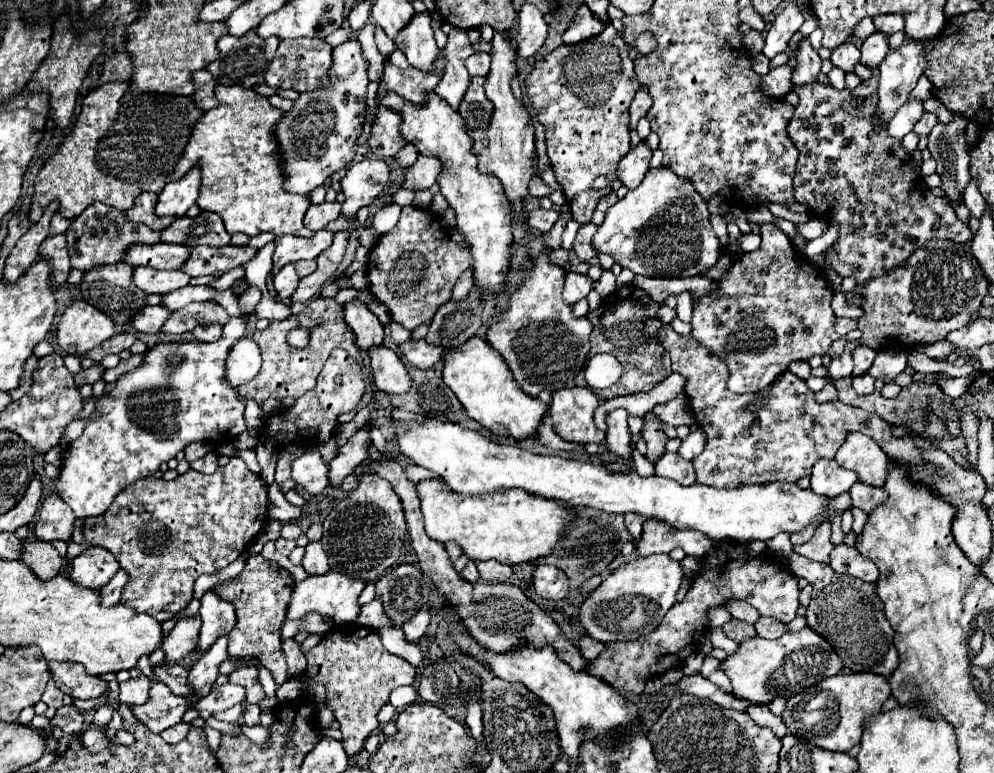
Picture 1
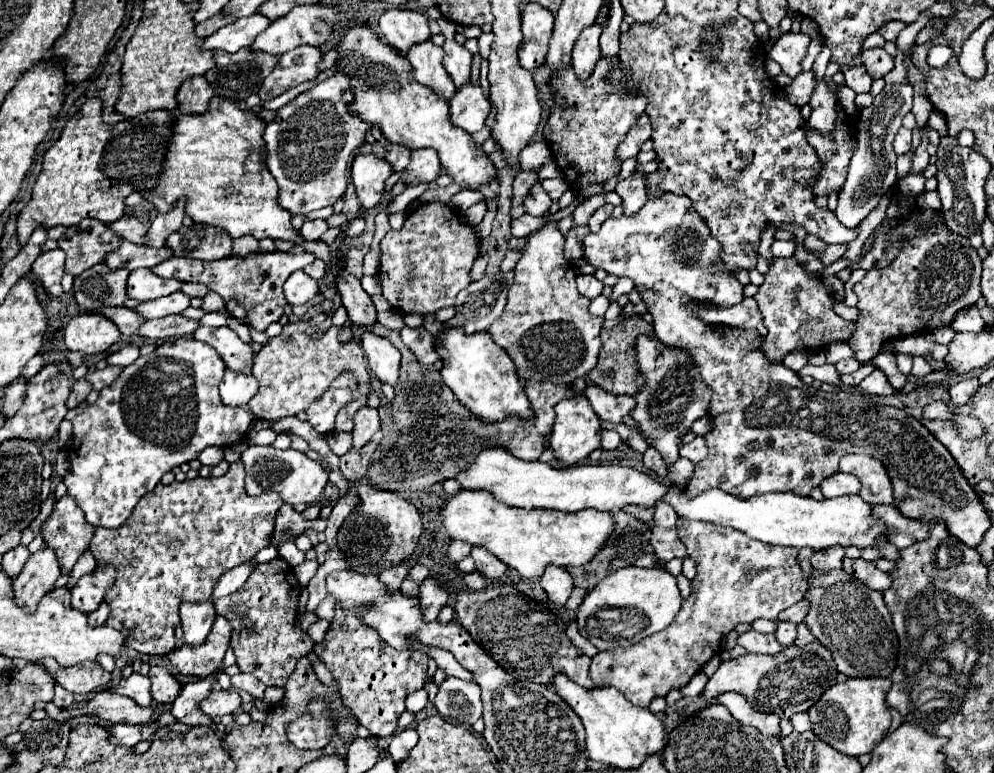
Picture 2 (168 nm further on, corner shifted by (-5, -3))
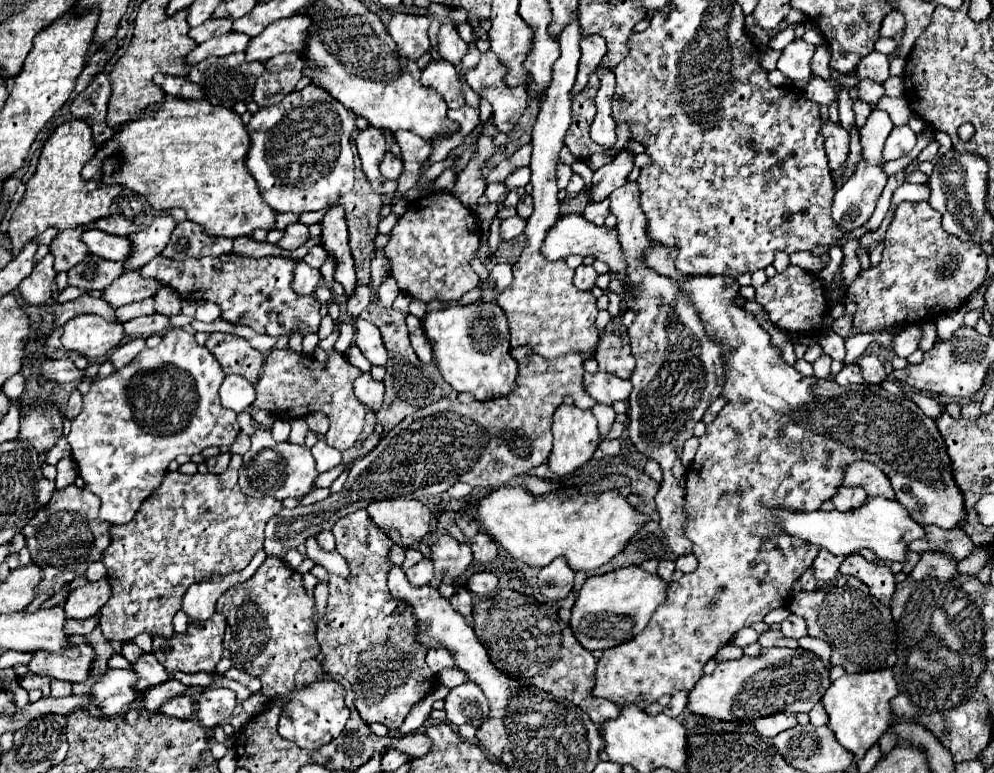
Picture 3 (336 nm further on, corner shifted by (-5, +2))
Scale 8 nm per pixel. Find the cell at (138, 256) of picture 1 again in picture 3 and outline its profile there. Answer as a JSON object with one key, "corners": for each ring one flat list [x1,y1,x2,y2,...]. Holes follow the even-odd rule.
{"corners":[[87,229,83,233,83,241,89,247,89,251,97,257,109,259,109,261,127,261,133,253,133,245,127,237,109,235,99,229]]}

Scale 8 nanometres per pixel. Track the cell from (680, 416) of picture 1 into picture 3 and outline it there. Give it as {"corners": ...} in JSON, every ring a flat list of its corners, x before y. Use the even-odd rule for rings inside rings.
{"corners":[[627,181,611,195,611,213,617,217,619,243,627,259,627,273,631,283,641,287,639,295,629,303,637,313,635,321,627,329,631,341,631,353,637,361,631,375,633,391,629,395,629,439,649,459,655,459,663,469,663,481,655,497,659,527,671,547,681,557,691,553,691,541,683,535,683,489,685,467,681,465,683,443,693,435,695,423,701,421,705,409,715,401,723,387,723,361,719,345,715,345,705,333,703,325,693,309,673,309,681,295,679,283,657,275,643,263,643,253,649,245,647,219,639,207,639,187,635,181]]}

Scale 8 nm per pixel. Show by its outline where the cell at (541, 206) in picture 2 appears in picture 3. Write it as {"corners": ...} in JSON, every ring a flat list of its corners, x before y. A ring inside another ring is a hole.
{"corners":[[521,195,519,203,517,203,517,215,521,215,523,219,529,219,529,215,533,213,533,197,531,195]]}

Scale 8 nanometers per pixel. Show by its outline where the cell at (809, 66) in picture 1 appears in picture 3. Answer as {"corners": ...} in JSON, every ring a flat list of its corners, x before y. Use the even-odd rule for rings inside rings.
{"corners":[[831,119,821,121,821,135,825,139,825,151,829,157,829,167,839,169,849,155,849,133,841,123,833,123]]}

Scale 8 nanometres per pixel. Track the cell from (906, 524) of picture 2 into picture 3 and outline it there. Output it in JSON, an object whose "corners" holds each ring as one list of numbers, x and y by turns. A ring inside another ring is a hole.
{"corners":[[923,525,925,529,925,537,919,541,909,543,909,551,915,553,923,553,923,551,943,551,949,553,951,557,955,557,957,561,965,559,967,555,971,555,971,551,975,549,975,545,971,543,971,539,967,537,967,533,963,529,939,529,935,525]]}

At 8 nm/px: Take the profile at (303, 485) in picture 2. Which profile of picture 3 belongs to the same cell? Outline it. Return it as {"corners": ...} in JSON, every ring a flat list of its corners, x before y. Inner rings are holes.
{"corners":[[259,429,251,437,251,449,243,455,243,465,239,469,239,487,249,497,301,499,309,491,313,491,313,483,315,483,317,475,319,475,319,471,315,469,315,459,307,447,285,443,285,441,277,443,271,437,271,431]]}

